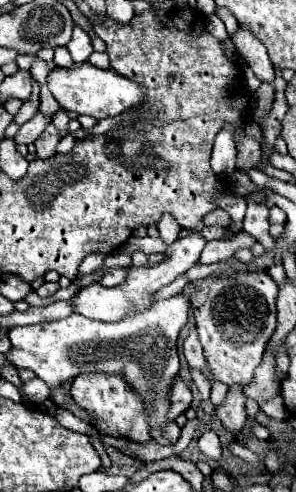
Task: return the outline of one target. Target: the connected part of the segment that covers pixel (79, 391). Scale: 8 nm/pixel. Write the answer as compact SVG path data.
M82 373L74 377L70 387L72 399L90 413L96 413L98 421L96 427L104 435L112 437L130 437L136 443L150 441L150 425L148 417L144 413L142 401L136 397L136 393L130 389L130 385L124 381L122 375L106 375L106 373Z

